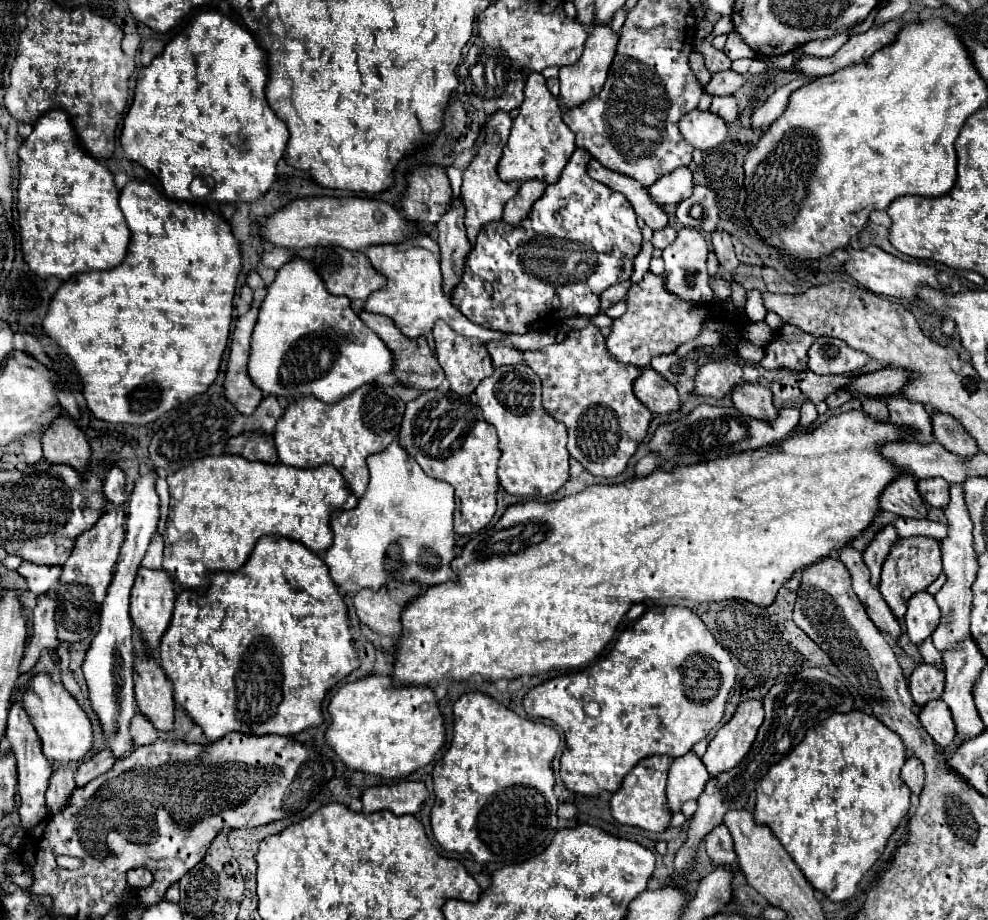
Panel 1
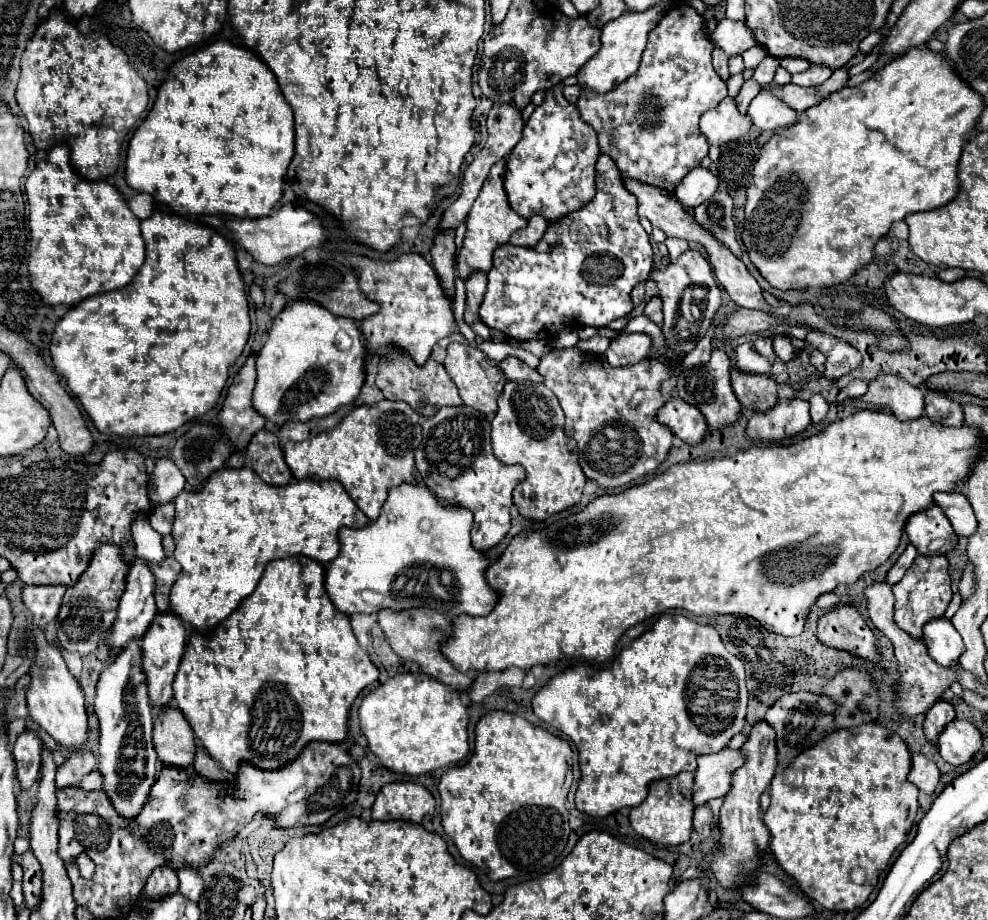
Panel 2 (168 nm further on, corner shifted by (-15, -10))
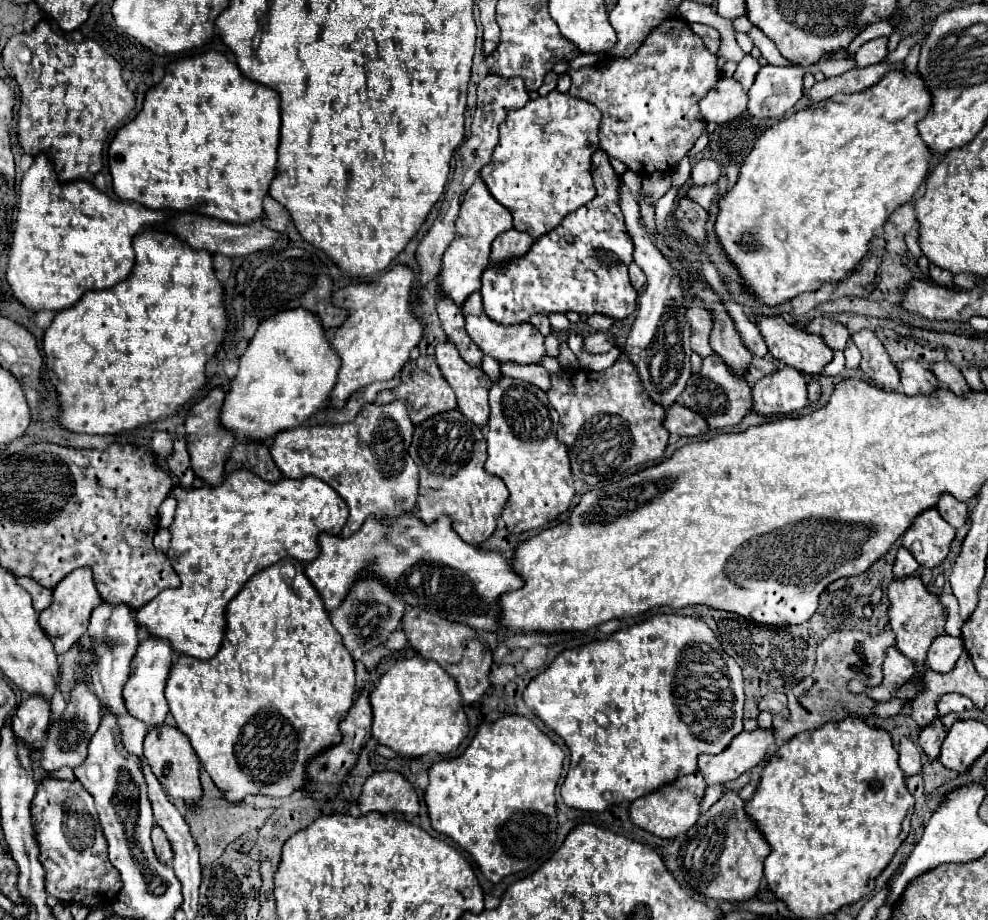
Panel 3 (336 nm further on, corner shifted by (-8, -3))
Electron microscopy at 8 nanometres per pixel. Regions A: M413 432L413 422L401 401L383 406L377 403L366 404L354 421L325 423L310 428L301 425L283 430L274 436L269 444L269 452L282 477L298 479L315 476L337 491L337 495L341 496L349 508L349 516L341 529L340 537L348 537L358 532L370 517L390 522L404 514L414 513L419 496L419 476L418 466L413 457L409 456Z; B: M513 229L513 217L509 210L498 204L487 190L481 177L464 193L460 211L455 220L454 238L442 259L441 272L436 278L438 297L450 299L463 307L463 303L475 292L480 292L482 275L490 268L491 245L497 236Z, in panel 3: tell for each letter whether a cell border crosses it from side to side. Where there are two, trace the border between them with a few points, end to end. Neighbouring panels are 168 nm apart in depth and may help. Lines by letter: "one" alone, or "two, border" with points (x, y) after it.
A: one
B: one

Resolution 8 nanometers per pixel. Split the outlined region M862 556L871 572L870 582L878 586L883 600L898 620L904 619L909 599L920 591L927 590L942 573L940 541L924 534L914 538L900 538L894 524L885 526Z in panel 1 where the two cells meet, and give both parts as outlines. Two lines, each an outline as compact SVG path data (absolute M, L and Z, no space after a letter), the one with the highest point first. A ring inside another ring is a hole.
M894 524L887 525L879 534L875 536L875 539L871 541L865 552L862 553L863 562L869 568L871 572L870 582L874 586L878 586L880 582L880 575L887 555L889 555L893 545L900 540Z
M924 534L914 538L900 538L887 555L878 589L895 618L904 619L909 599L920 591L927 590L940 573L942 573L940 541Z

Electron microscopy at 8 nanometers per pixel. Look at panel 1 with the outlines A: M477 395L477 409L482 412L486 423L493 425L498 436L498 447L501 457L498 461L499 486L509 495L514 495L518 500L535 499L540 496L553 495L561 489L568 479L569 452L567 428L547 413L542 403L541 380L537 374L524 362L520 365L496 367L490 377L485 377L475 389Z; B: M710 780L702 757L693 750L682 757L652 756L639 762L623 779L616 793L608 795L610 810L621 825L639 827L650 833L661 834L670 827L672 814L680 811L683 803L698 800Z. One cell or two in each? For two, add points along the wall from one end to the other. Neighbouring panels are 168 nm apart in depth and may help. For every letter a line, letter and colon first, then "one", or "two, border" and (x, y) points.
A: one
B: two, border (672, 758), (669, 762), (665, 782), (667, 806), (672, 813)

